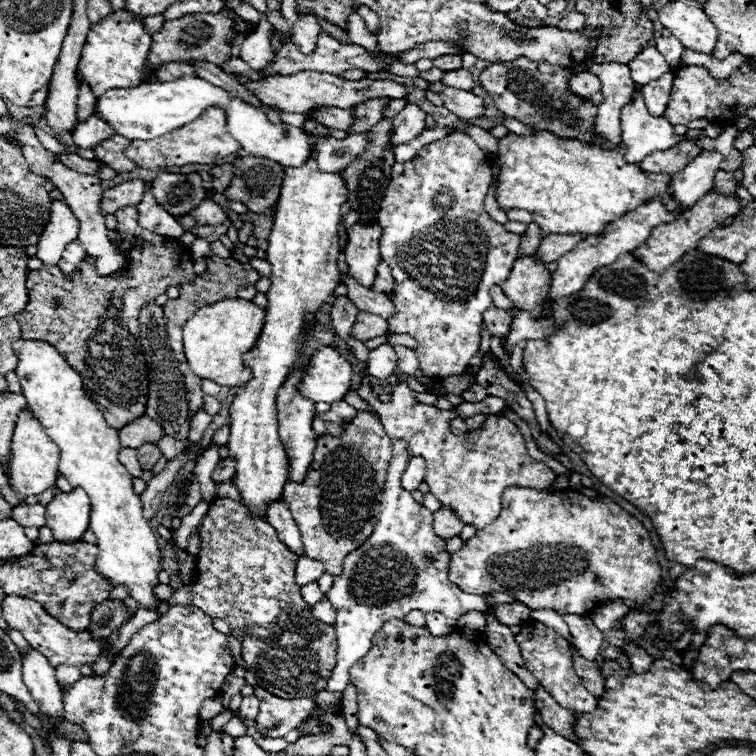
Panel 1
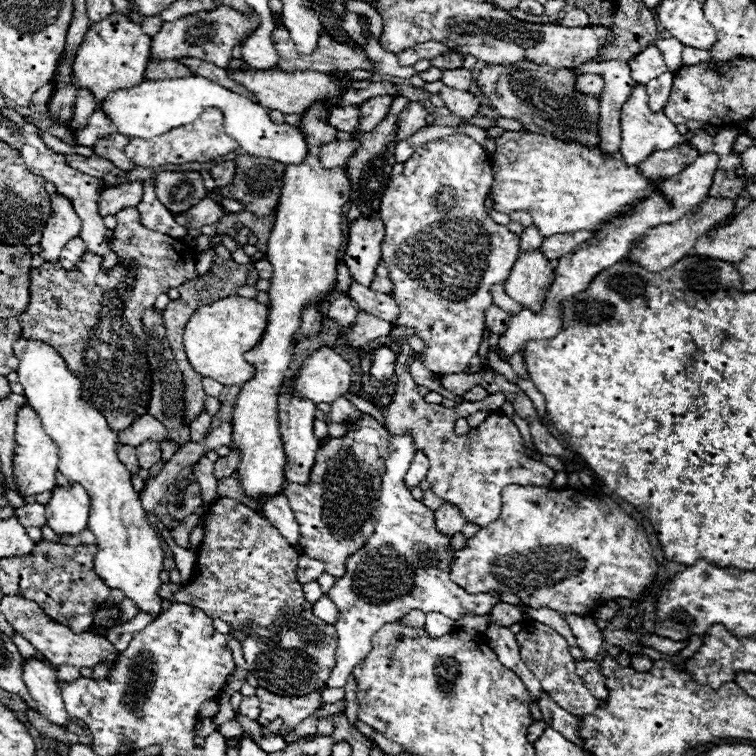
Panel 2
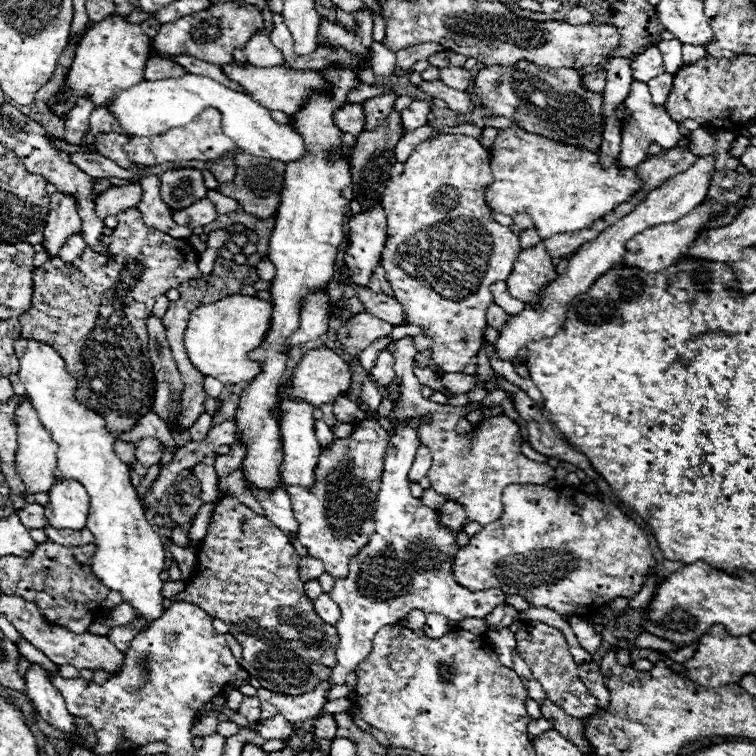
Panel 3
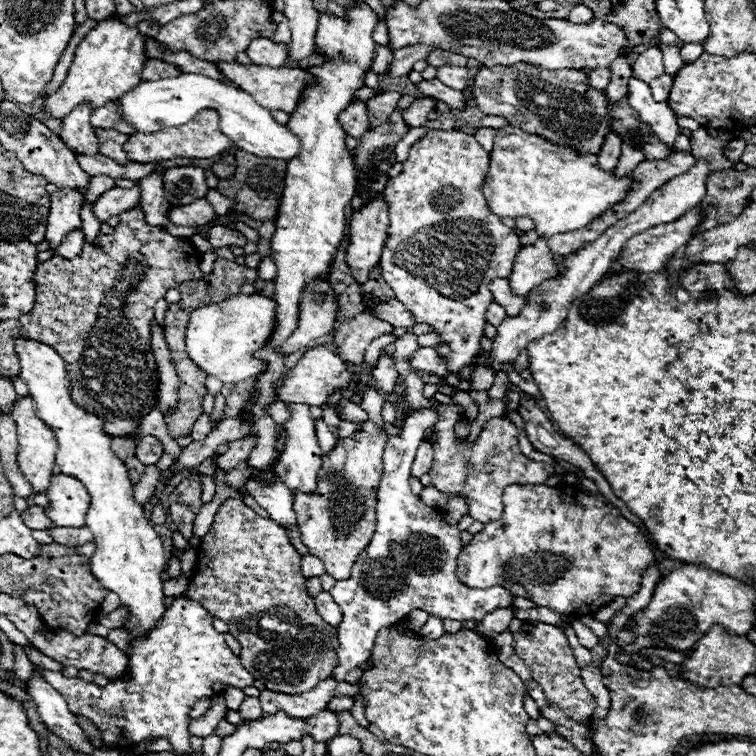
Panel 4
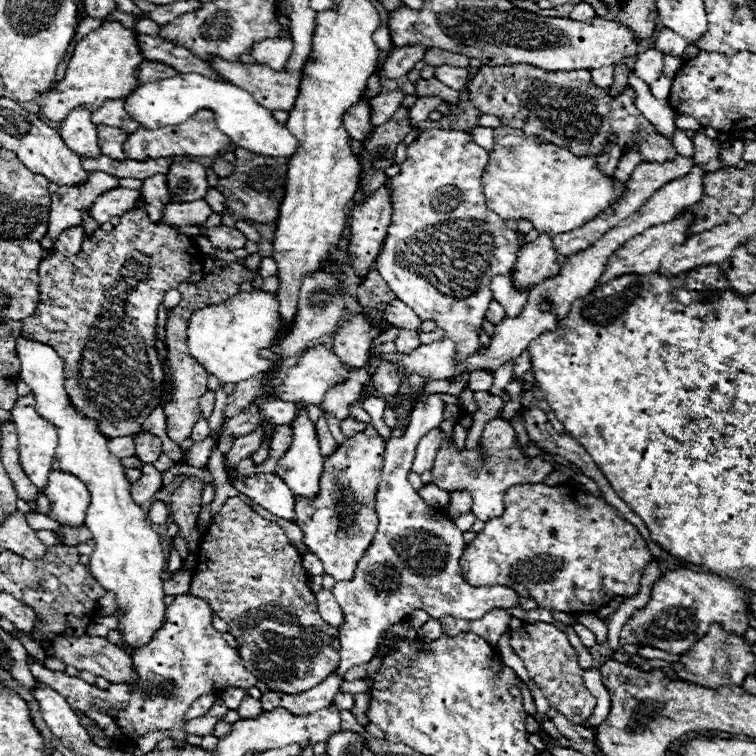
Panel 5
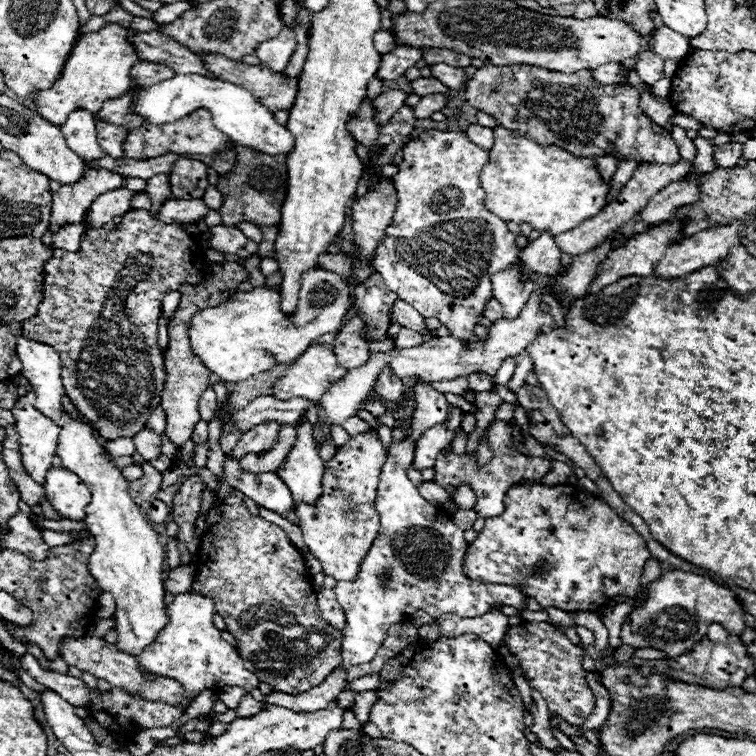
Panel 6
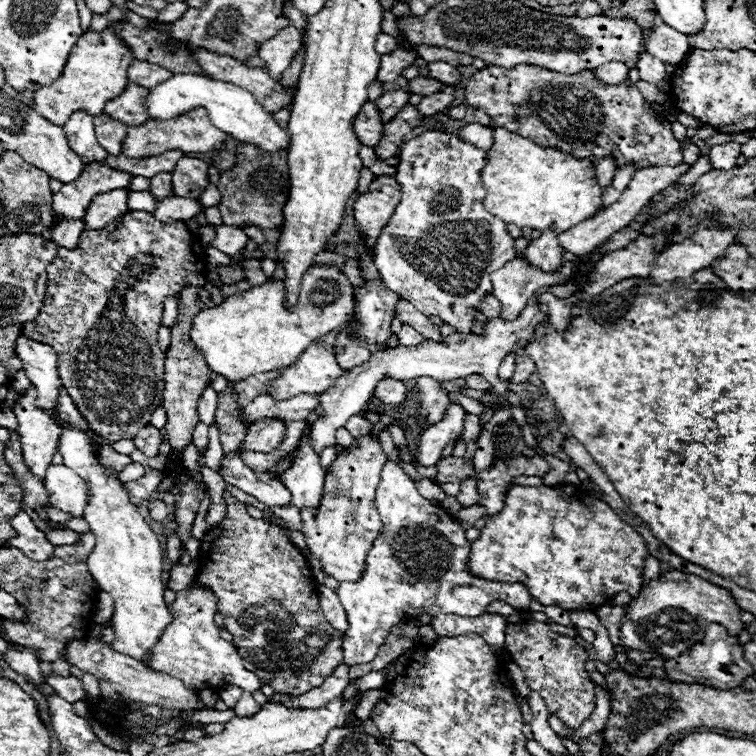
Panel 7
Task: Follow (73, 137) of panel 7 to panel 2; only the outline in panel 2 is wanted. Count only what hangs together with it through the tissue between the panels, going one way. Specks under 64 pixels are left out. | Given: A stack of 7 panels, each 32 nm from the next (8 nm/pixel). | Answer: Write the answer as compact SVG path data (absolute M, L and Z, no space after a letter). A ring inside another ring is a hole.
M84 88L78 92L78 98L76 98L76 108L74 108L74 120L70 124L70 136L74 136L76 128L84 126L90 118L90 114L98 108L98 104L94 102L94 96Z

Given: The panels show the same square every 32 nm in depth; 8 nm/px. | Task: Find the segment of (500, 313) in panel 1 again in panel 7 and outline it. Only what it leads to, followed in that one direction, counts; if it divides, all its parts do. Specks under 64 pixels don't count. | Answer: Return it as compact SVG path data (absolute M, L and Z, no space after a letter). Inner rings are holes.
M488 294L484 300L482 300L482 314L486 318L500 318L500 302Z

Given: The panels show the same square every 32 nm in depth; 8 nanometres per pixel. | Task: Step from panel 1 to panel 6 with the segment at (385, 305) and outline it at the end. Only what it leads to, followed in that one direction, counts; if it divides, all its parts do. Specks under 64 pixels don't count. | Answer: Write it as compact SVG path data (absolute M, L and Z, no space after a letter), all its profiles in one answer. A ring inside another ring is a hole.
M402 300L394 302L394 306L390 310L390 322L398 322L404 328L412 328L412 330L416 330L420 334L426 334L426 330L424 330L424 318L412 306L408 306Z

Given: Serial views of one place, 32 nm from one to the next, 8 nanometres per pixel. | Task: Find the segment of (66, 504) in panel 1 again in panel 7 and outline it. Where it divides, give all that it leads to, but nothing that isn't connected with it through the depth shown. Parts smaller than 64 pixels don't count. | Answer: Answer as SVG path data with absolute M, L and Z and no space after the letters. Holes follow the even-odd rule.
M52 464L46 470L44 488L48 490L48 500L54 508L66 514L72 514L74 518L82 518L84 508L86 508L88 490L78 474L74 474L64 464L60 466Z

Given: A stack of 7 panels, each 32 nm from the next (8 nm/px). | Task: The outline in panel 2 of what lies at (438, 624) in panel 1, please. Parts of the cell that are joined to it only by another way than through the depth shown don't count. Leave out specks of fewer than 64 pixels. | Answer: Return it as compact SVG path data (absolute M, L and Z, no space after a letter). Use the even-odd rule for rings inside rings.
M430 612L430 614L426 614L424 628L428 630L428 634L438 638L438 636L444 636L444 634L456 630L456 620L450 620L450 618L446 618L444 614L438 614L438 612Z

